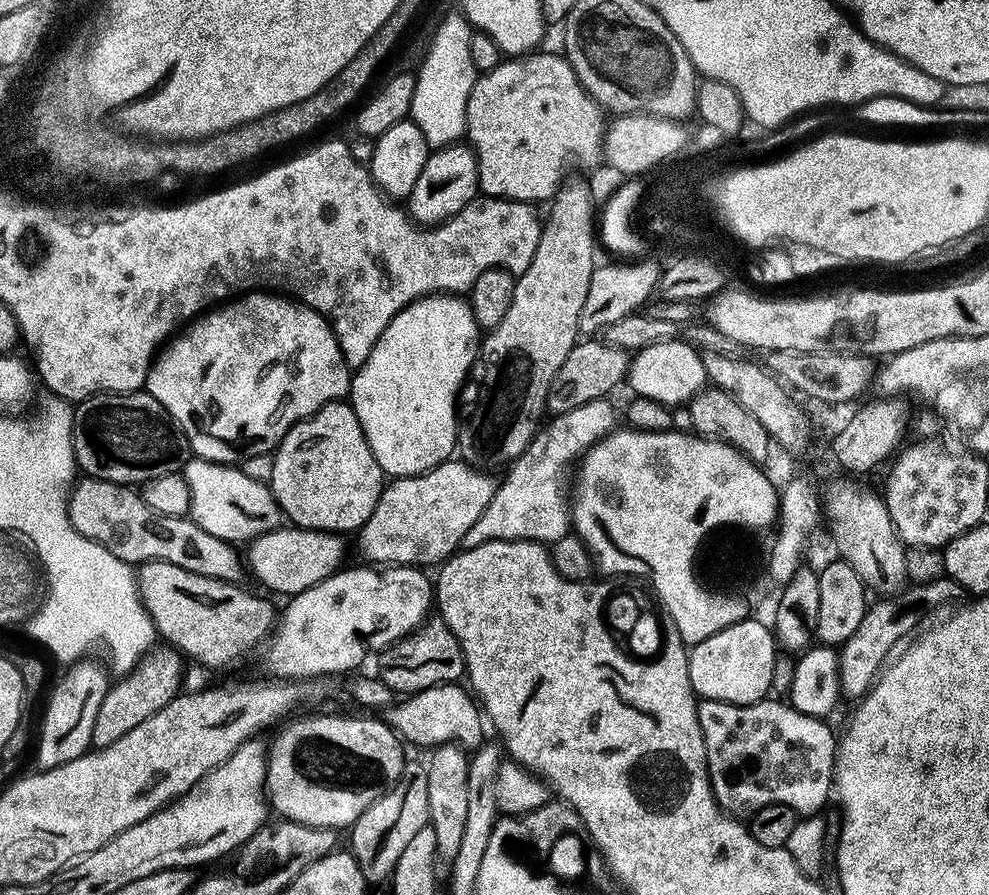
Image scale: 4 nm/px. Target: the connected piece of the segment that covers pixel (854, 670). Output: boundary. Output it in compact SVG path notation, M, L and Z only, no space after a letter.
M941 578L916 588L916 597L912 600L912 616L908 616L908 604L900 598L884 598L881 604L867 609L858 622L858 630L846 638L846 642L838 648L838 678L840 679L840 694L845 701L856 702L872 687L878 673L885 667L889 659L888 651L903 638L907 632L915 633L921 627L920 619L931 610L935 604L944 604L948 596L961 595L962 589L955 580Z

